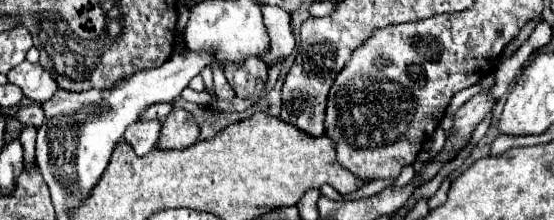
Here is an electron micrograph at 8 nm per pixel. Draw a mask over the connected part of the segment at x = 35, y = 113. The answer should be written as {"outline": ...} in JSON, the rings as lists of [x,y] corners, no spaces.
{"outline":[[[31,103],[31,105],[25,105],[25,107],[21,107],[21,109],[19,109],[17,119],[19,119],[23,125],[33,125],[33,127],[39,127],[39,125],[43,123],[45,115],[43,115],[41,105]]]}

